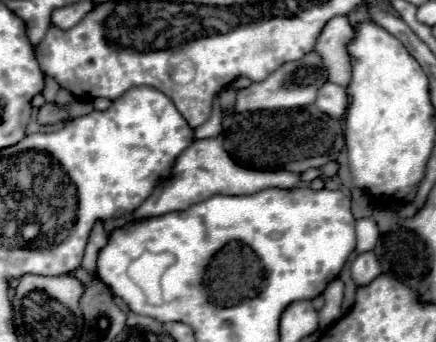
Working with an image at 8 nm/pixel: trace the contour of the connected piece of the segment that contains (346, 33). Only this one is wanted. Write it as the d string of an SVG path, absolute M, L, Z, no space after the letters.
M334 16L322 28L314 52L322 58L328 72L328 80L340 86L348 86L350 78L350 58L346 52L346 42L352 40L354 28L346 16Z

